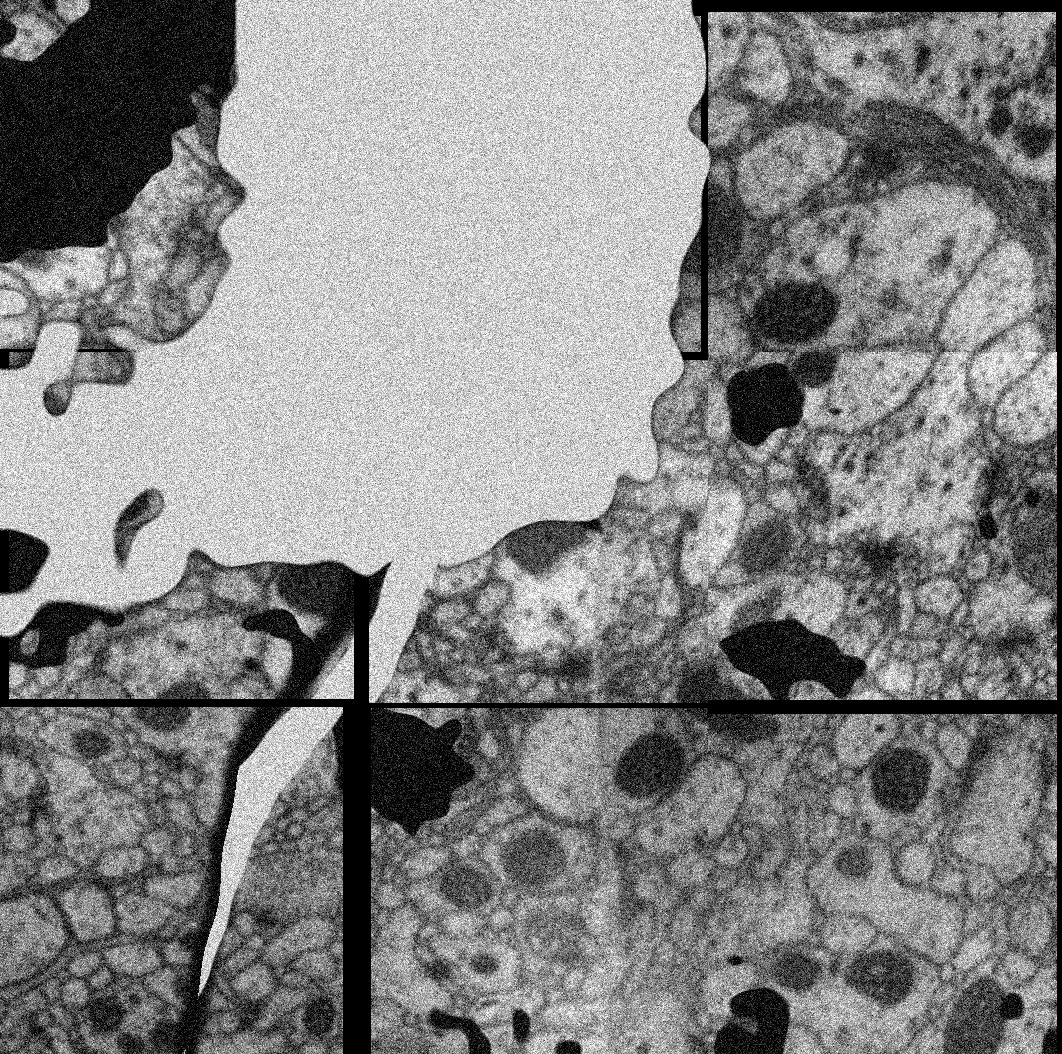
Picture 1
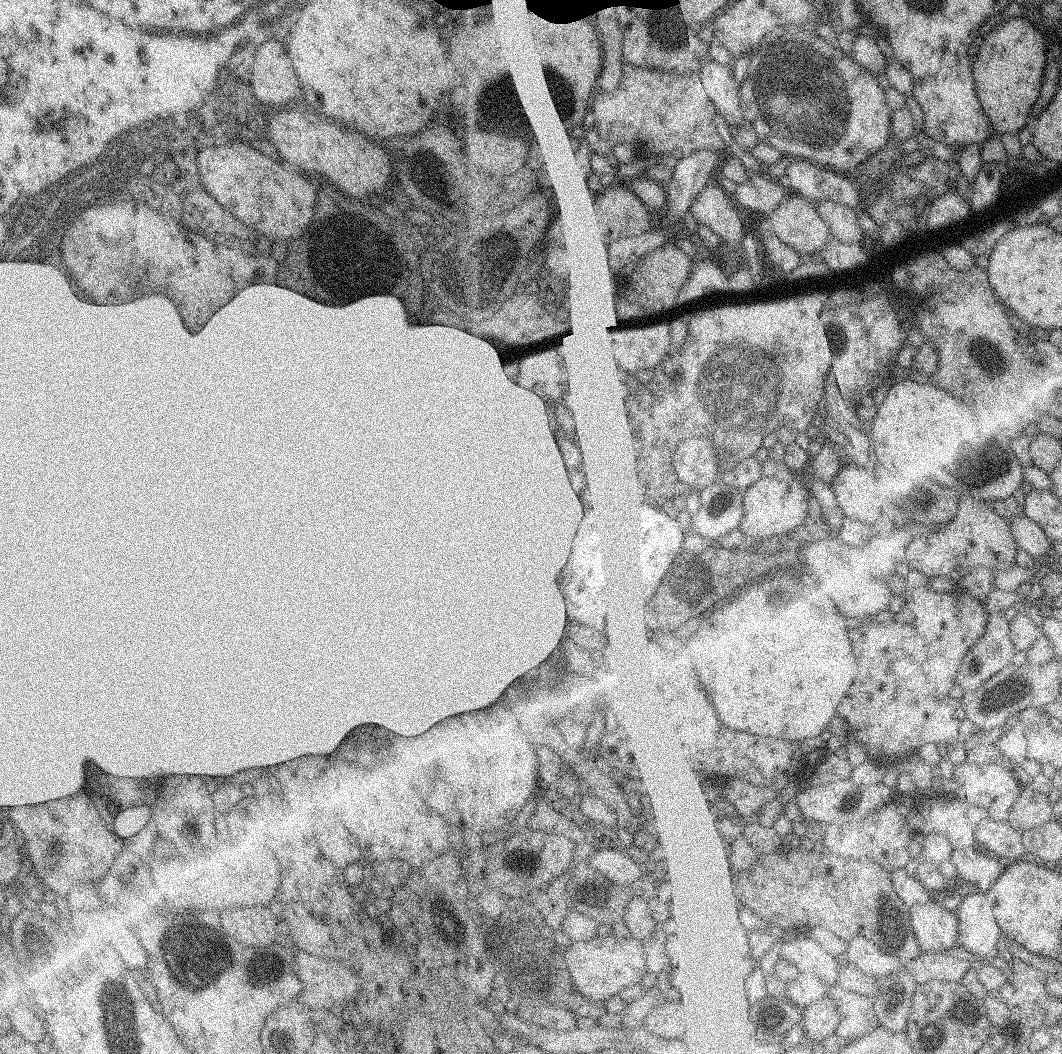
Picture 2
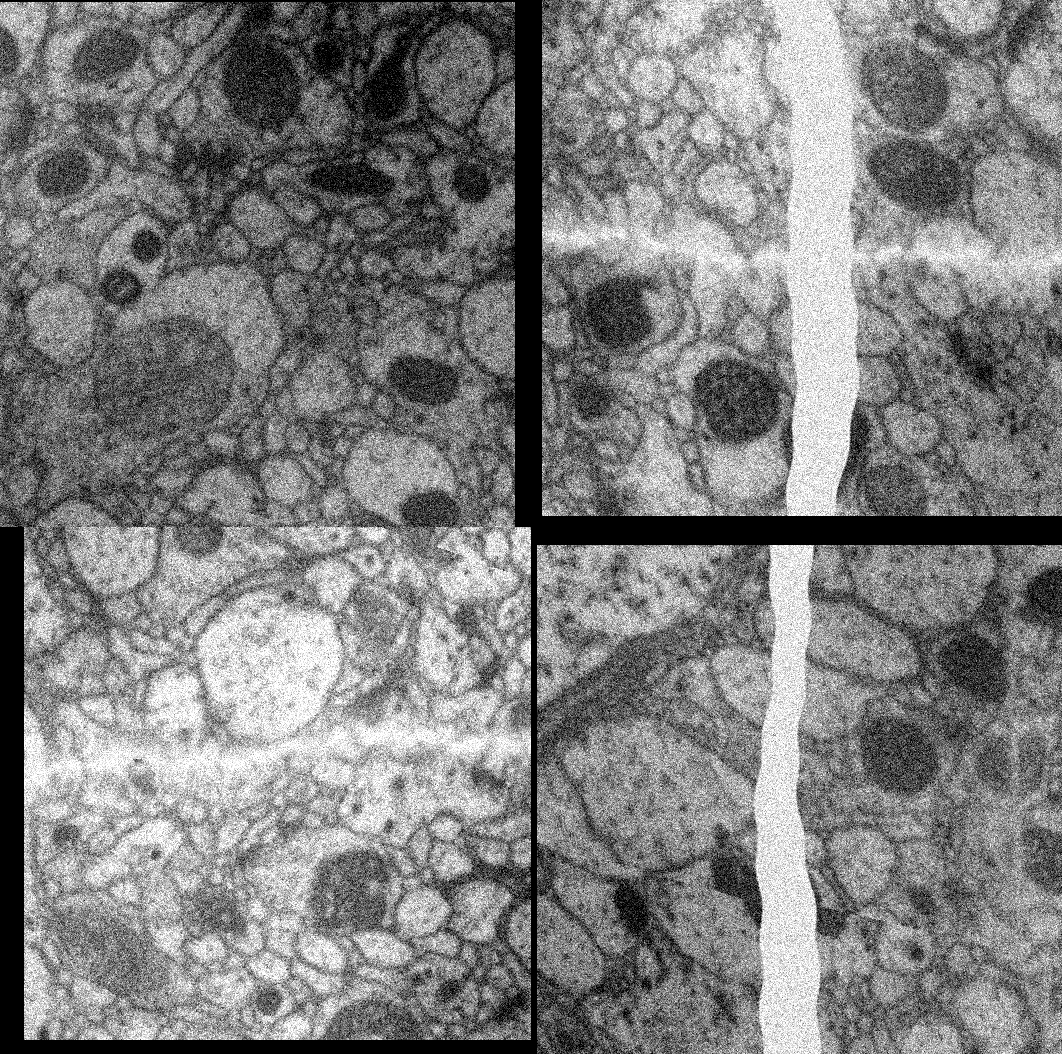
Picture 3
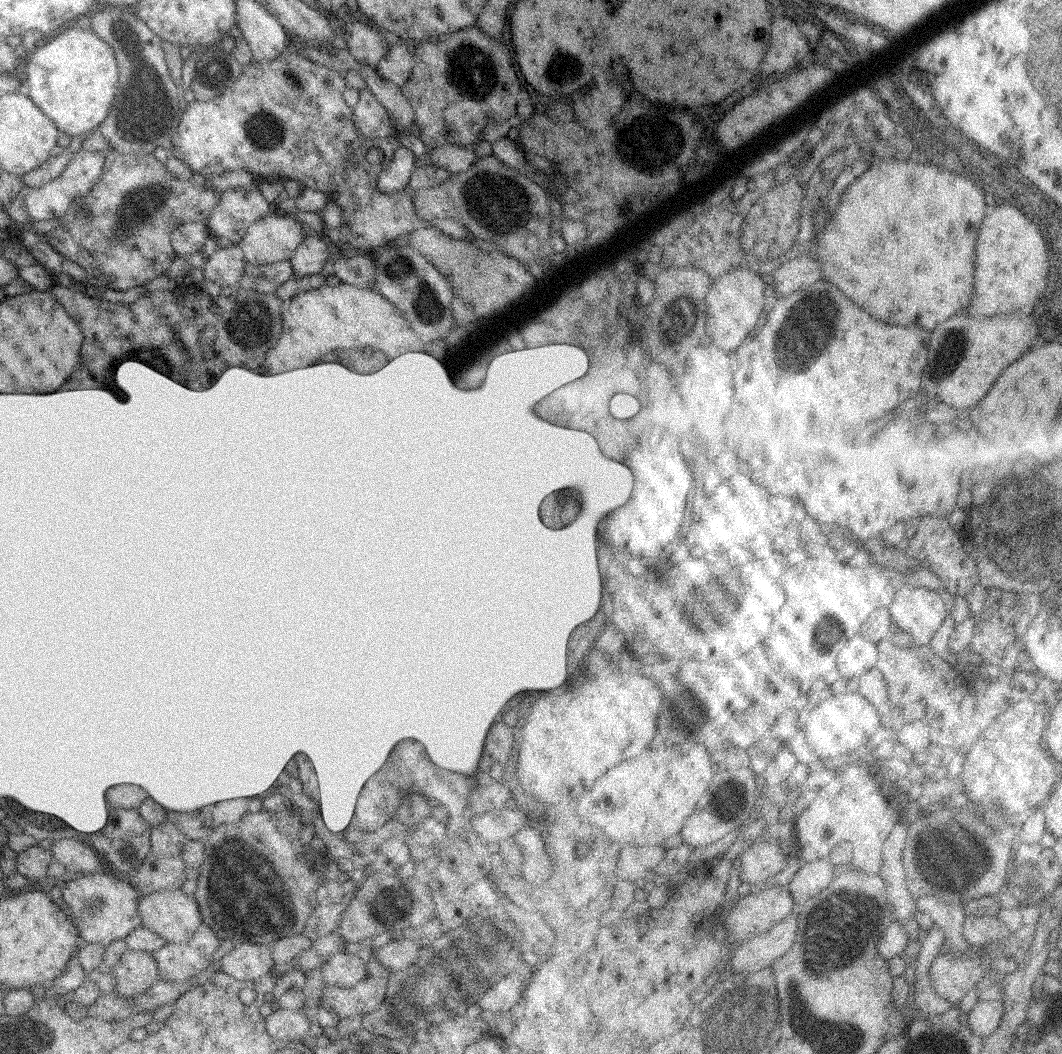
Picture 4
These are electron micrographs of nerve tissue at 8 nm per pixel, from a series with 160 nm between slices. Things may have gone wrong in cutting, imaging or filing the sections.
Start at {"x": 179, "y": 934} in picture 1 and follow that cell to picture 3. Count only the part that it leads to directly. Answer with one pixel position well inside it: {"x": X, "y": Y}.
{"x": 344, "y": 883}

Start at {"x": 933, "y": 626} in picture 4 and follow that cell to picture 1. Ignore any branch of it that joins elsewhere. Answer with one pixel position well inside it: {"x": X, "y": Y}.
{"x": 942, "y": 596}

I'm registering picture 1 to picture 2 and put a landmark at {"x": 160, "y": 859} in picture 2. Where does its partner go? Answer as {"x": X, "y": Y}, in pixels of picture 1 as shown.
{"x": 902, "y": 860}

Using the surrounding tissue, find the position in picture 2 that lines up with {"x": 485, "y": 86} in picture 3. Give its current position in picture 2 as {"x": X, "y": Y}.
{"x": 1040, "y": 93}

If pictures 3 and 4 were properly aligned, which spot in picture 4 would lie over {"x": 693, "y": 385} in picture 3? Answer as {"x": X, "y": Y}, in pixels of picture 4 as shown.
{"x": 893, "y": 918}

